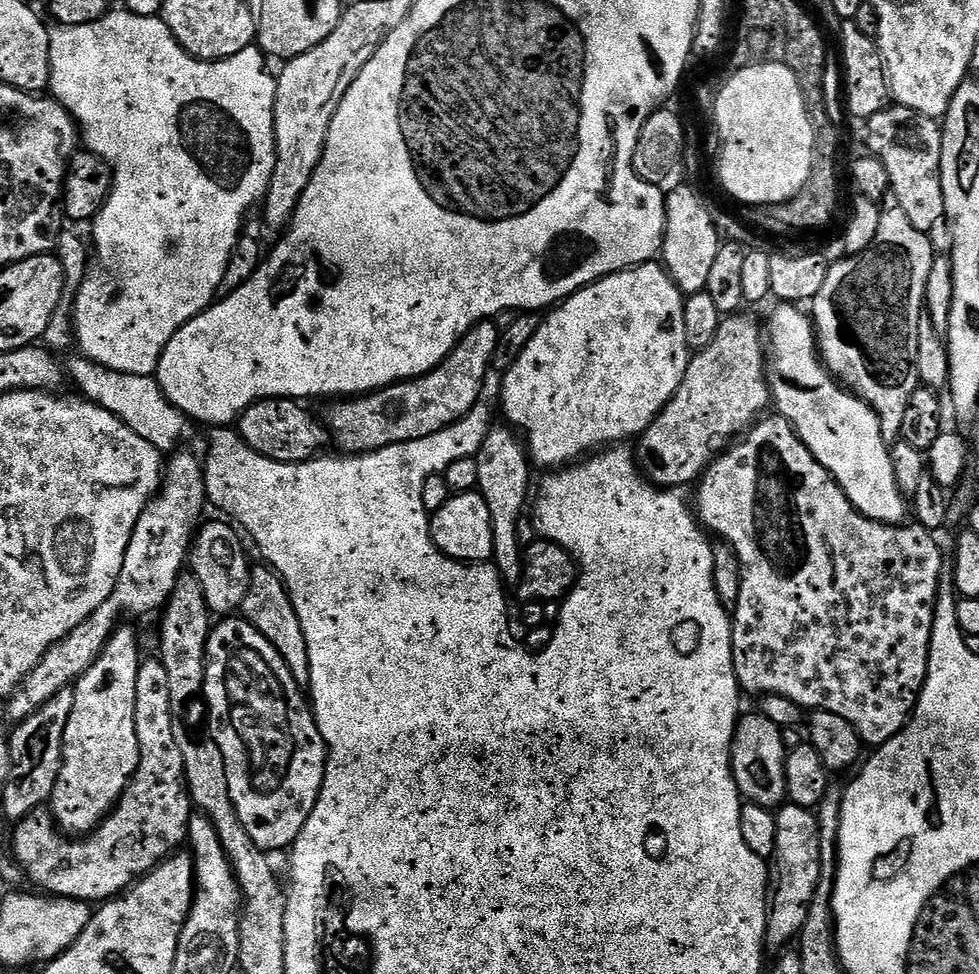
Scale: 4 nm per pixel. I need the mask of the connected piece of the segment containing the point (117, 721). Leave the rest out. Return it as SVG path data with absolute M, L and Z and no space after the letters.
M121 626L74 685L74 710L70 710L64 735L64 761L50 801L56 826L65 834L93 832L115 808L136 772L140 761L136 691L141 663L135 630Z

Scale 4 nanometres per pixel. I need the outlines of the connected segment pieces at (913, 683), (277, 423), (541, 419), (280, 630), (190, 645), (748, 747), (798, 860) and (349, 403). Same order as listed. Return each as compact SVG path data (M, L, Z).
M779 414L770 416L761 419L743 439L736 442L741 444L733 443L713 460L699 481L700 497L695 504L701 525L709 533L717 532L720 535L717 537L731 544L740 559L742 594L732 616L732 665L736 671L736 680L745 693L753 692L756 698L781 696L790 698L790 702L798 702L805 710L838 714L838 718L846 718L846 722L856 728L856 733L865 745L879 746L897 736L907 726L920 700L920 691L924 689L924 680L928 676L928 647L934 626L936 599L940 593L940 571L944 568L944 556L940 553L937 537L920 524L879 524L877 520L863 516L852 505L850 498L846 498L834 477L816 461L814 454L810 454L792 423Z
M291 398L260 400L257 404L251 404L238 417L240 436L255 452L274 462L303 464L304 461L323 453L324 443L327 440L329 443L330 440L325 425L321 421L319 424L304 407L303 403Z
M656 262L638 264L634 268L625 268L622 272L614 272L611 276L603 276L593 284L587 284L585 288L579 288L567 300L555 305L541 319L538 334L530 338L530 346L522 350L522 354L503 373L500 384L500 404L504 407L504 416L509 425L517 433L522 434L526 441L526 451L533 465L548 468L544 470L559 470L597 450L603 450L609 446L620 446L628 439L639 438L663 408L674 398L678 386L688 369L690 349L686 340L686 318L684 317L685 295L678 290L678 286L669 278L668 272L663 266Z
M261 565L253 567L250 586L246 590L246 598L242 602L240 612L243 619L248 620L250 626L254 626L254 630L258 630L258 634L262 634L262 638L266 638L270 646L274 646L274 650L278 650L282 662L286 662L286 670L290 670L294 682L298 682L300 689L307 689L310 685L310 650L306 650L306 634L302 634L302 622L298 622L298 614L292 605L293 593L288 588L289 585L281 580L275 571L272 571L267 565Z
M181 574L174 590L168 598L168 603L162 609L164 617L160 620L160 652L158 659L162 666L166 666L166 674L170 681L170 702L173 709L184 708L192 699L199 697L204 690L204 679L206 678L206 646L208 636L214 627L213 613L208 610L208 603L202 594L202 586L198 578L191 574Z
M753 710L749 716L748 713L741 715L740 720L736 724L736 733L732 739L732 777L736 780L736 788L740 791L741 797L743 797L747 803L757 804L763 808L771 808L773 810L779 809L781 805L785 803L788 794L788 787L786 786L786 762L788 761L788 754L789 751L787 748L785 748L784 743L782 742L782 729L774 722L770 722L770 718L766 718L763 712L759 710Z
M788 802L776 812L776 821L778 842L776 855L770 861L764 947L769 953L780 954L791 945L788 944L791 940L793 943L799 937L802 926L806 926L806 918L816 897L820 877L826 872L826 857L822 854L820 818L813 809Z
M491 319L475 324L467 334L456 344L456 349L434 370L425 376L417 376L415 380L402 380L399 384L391 384L388 388L377 388L375 392L357 395L355 398L344 398L339 402L332 402L328 408L326 428L334 434L334 444L341 453L359 454L362 452L377 452L386 446L401 444L407 440L426 438L430 434L438 434L446 426L458 422L468 414L468 411L482 398L480 392L484 388L484 379L492 368L494 350L498 346L501 329L495 328Z

